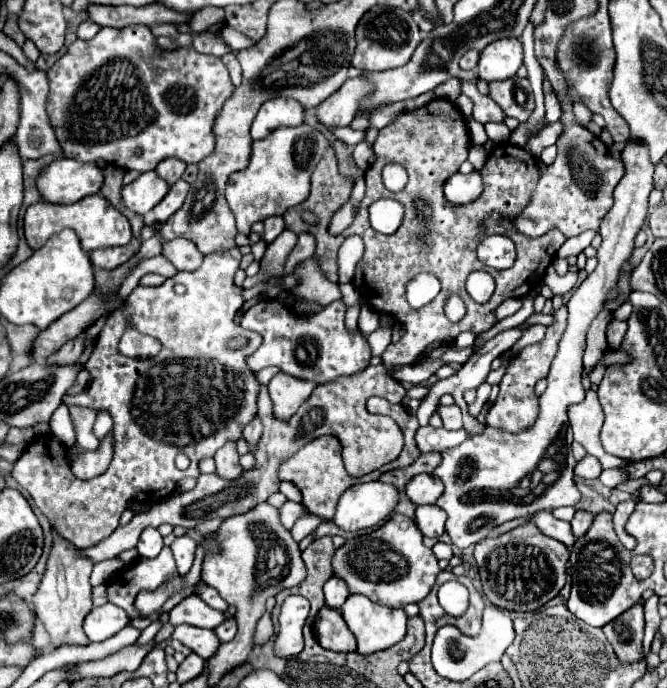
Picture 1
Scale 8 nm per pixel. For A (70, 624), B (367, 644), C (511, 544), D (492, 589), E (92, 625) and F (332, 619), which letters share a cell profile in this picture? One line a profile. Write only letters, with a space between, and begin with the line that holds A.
A
B
C D
E
F

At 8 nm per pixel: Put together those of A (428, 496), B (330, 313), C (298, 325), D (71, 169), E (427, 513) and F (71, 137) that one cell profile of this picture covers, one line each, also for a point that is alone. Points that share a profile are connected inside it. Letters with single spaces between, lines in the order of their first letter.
A
B C
D
E
F

